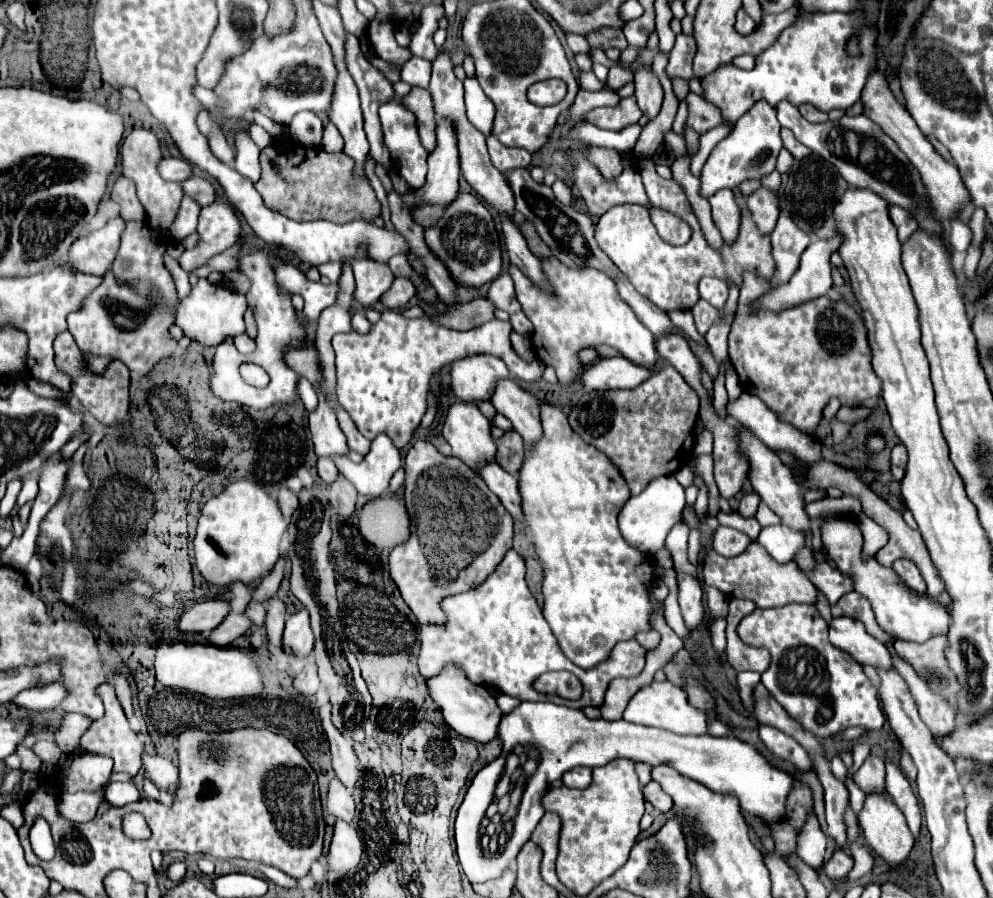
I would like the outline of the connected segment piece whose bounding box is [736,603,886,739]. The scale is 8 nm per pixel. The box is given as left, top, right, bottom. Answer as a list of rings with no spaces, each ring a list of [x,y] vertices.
[[[790,603],[774,609],[754,609],[750,615],[746,615],[740,621],[736,633],[742,639],[742,643],[750,647],[764,647],[770,651],[772,655],[770,667],[762,673],[764,687],[786,709],[786,713],[794,721],[798,721],[806,731],[810,731],[814,737],[832,739],[840,731],[854,725],[862,725],[866,729],[882,729],[882,725],[886,723],[876,689],[872,687],[870,679],[864,675],[864,669],[860,667],[860,663],[852,659],[852,655],[840,651],[828,641],[828,623],[820,617],[814,605]]]

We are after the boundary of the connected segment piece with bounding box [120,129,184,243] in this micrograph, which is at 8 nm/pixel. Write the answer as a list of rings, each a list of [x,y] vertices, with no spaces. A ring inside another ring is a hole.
[[[134,129],[128,137],[124,137],[122,141],[122,149],[120,149],[120,167],[122,167],[122,175],[132,179],[136,183],[136,189],[138,189],[138,199],[140,203],[144,205],[146,209],[146,215],[148,215],[148,221],[150,221],[150,227],[154,231],[158,231],[162,235],[162,239],[166,243],[170,243],[170,235],[168,235],[168,227],[178,211],[178,205],[180,205],[180,199],[184,197],[182,193],[182,187],[180,183],[170,183],[170,181],[164,181],[158,171],[156,171],[156,163],[158,159],[162,157],[160,153],[160,143],[156,139],[154,133],[146,131],[146,129]]]

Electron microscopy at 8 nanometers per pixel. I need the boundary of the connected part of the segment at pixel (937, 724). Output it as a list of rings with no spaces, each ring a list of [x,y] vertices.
[[[890,641],[890,645],[886,645],[888,651],[892,653],[892,659],[896,663],[896,671],[906,679],[908,689],[918,705],[920,717],[922,721],[932,729],[932,733],[948,733],[954,729],[954,711],[952,711],[952,703],[942,699],[940,695],[932,693],[926,683],[922,679],[918,679],[916,671],[912,669],[910,663],[904,663],[904,659],[900,659],[900,655],[894,651],[894,641]]]

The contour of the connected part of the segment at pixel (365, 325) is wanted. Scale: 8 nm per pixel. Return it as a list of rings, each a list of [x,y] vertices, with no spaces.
[[[358,311],[358,313],[354,313],[354,315],[352,315],[352,327],[354,327],[354,331],[356,331],[356,333],[368,333],[372,325],[368,323],[366,315]]]

